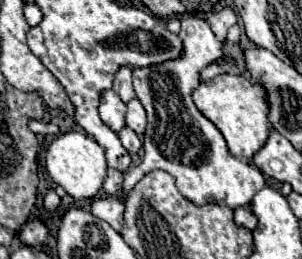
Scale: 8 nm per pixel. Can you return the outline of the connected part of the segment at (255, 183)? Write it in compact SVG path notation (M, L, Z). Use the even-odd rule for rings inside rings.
M196 16L182 18L178 36L184 42L180 58L134 70L134 90L148 114L148 126L144 132L144 158L140 166L130 167L124 174L123 190L132 189L150 170L164 170L174 176L178 190L194 204L218 202L232 210L248 206L254 194L266 186L264 174L250 162L232 156L220 130L192 102L192 90L200 86L202 70L222 56L222 46L208 22Z

